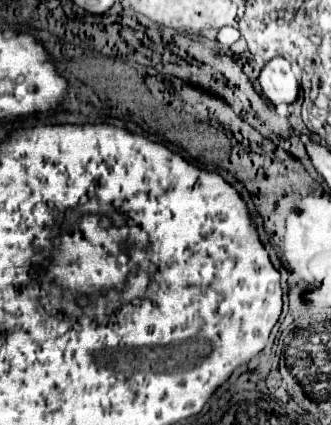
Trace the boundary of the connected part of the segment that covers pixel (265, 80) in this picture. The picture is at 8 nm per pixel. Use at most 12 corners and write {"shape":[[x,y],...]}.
{"shape":[[286,58],[270,60],[260,72],[264,96],[294,104],[300,84]]}

